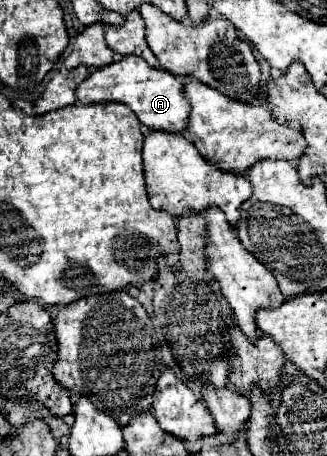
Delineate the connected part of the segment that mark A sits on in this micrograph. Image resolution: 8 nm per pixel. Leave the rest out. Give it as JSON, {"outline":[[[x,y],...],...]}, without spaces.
{"outline":[[[123,56],[121,60],[115,60],[103,68],[91,70],[87,80],[77,86],[75,96],[83,104],[123,102],[137,114],[141,124],[155,130],[181,132],[189,116],[189,106],[183,98],[183,78],[171,74],[169,70],[153,68],[139,56]]]}

